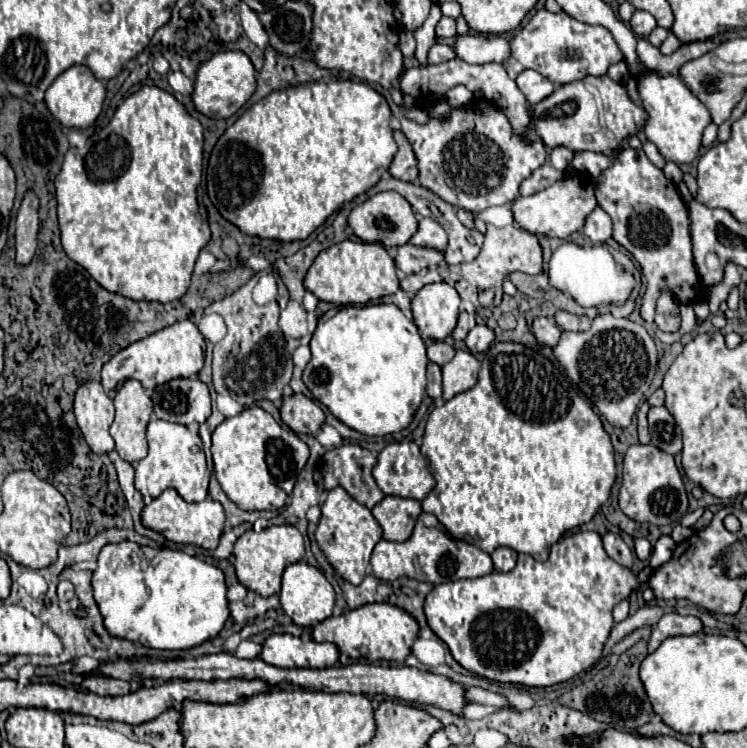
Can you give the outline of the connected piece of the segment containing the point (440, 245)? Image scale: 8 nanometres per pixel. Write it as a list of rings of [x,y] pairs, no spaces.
[[[422,218],[420,226],[418,226],[418,232],[412,236],[410,244],[424,246],[424,248],[434,248],[434,250],[446,250],[448,238],[446,238],[444,228],[438,222],[434,222],[430,218]]]

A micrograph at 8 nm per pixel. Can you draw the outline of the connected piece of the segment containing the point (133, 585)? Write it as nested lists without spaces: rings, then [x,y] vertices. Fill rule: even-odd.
[[[128,540],[106,544],[98,554],[98,568],[92,572],[92,590],[104,618],[104,628],[110,632],[110,636],[138,640],[146,648],[190,650],[218,636],[228,620],[228,598],[222,570],[204,560],[188,556],[182,550],[150,548]]]

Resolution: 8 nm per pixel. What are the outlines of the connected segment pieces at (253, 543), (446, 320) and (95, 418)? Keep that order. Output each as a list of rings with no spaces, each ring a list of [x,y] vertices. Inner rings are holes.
[[[290,524],[270,526],[270,528],[264,528],[262,532],[248,530],[234,544],[234,558],[236,558],[234,570],[240,584],[244,584],[248,590],[266,598],[280,592],[280,578],[284,568],[302,560],[302,556],[304,556],[304,538],[298,532],[298,528]]]
[[[446,282],[426,284],[412,298],[414,324],[422,336],[444,340],[456,328],[458,306],[460,296],[450,284]]]
[[[84,382],[76,390],[74,416],[92,452],[106,454],[114,450],[114,440],[108,432],[114,420],[114,404],[100,382]]]

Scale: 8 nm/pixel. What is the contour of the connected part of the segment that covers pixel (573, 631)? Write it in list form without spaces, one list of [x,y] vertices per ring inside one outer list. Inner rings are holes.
[[[586,530],[560,538],[552,546],[546,562],[536,562],[528,554],[518,554],[516,568],[506,574],[490,572],[480,578],[434,586],[426,596],[424,612],[432,632],[448,644],[454,660],[462,668],[494,682],[540,688],[570,680],[600,660],[604,642],[614,626],[612,608],[630,596],[640,584],[638,578],[640,574],[634,576],[632,570],[616,564],[604,552],[598,532]]]

